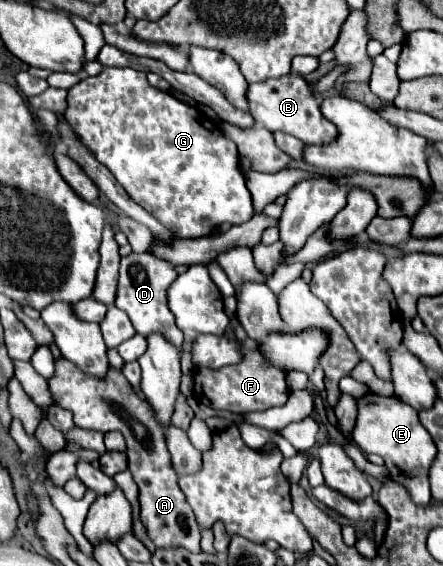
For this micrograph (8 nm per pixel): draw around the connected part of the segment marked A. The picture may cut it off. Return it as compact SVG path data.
M55 358L55 374L47 380L51 398L57 406L69 410L73 414L75 426L99 432L119 430L127 440L127 456L129 470L139 486L139 504L141 504L141 520L149 530L151 540L157 548L161 546L187 546L187 550L199 548L199 524L191 506L185 500L177 484L177 474L171 470L171 456L167 454L165 434L155 422L151 408L145 400L137 398L131 384L123 376L123 372L109 366L105 378L97 378L85 374L67 358Z

